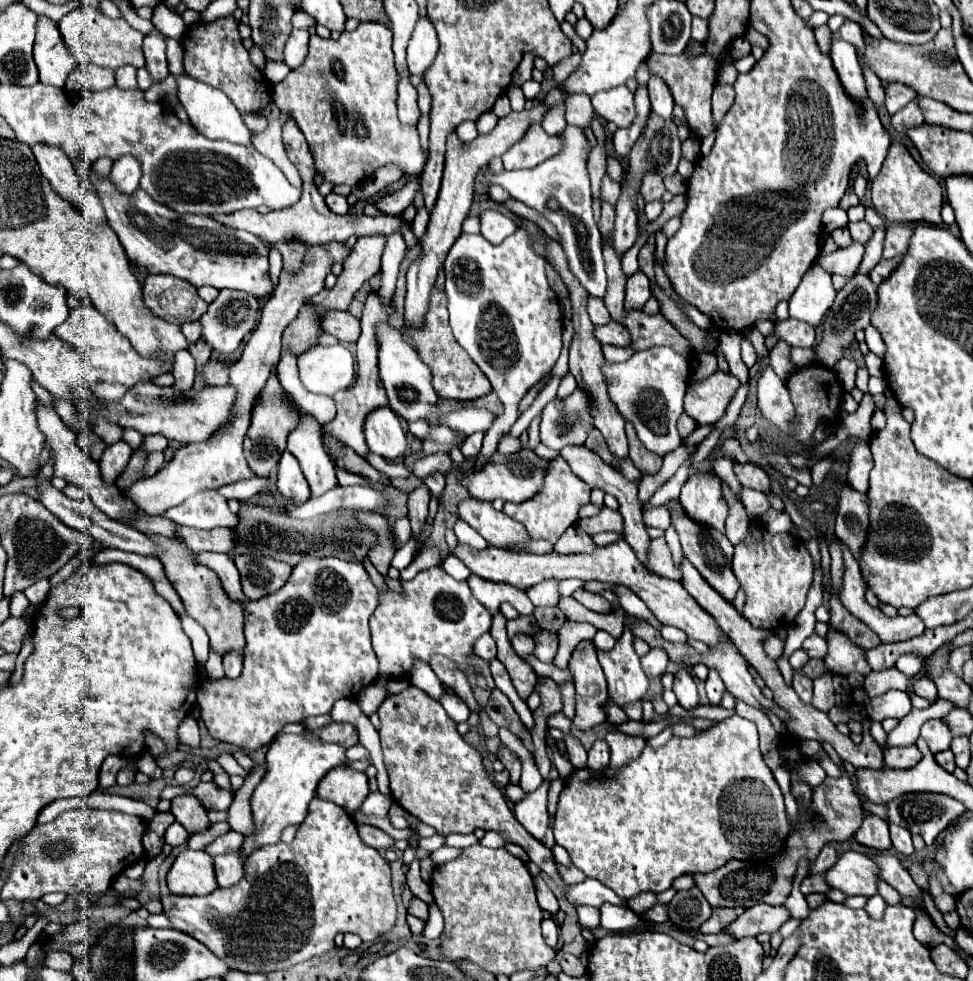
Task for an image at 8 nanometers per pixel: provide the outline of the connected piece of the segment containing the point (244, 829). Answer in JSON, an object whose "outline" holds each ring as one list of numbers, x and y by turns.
{"outline":[[261,765,257,771,251,771,251,775,245,779,245,785,235,793,235,799,227,811,227,823,233,831,241,835,253,833,253,817,251,817,251,795,253,789,259,785,259,781,265,775,265,765]]}

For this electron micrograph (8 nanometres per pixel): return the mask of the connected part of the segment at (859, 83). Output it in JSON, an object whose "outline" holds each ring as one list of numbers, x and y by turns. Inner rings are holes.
{"outline":[[835,39,831,43,831,59,833,59,833,67,845,91,853,99,863,101,867,97,867,89,865,89,865,81,863,81,863,73,861,73,861,65,857,59,855,47,843,39]]}

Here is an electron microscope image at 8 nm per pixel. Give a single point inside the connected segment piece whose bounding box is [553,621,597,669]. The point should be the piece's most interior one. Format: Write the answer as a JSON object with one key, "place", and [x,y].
{"place":[571,633]}

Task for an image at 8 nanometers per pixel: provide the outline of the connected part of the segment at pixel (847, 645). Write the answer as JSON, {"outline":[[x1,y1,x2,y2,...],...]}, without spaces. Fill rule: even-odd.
{"outline":[[829,629,827,641,829,641,829,653,825,657,825,663,831,669,831,673,847,675,847,673,857,671,863,677,867,677,871,673,871,667,863,655,863,651,859,647,855,647,851,641,847,641,839,631]]}

